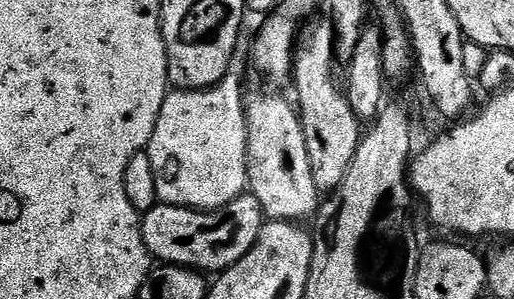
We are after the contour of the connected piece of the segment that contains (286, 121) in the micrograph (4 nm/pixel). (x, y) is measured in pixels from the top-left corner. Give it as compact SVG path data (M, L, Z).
M262 93L245 102L246 180L249 192L260 203L263 214L272 221L297 222L298 217L315 216L320 190L312 179L302 118L295 106L278 93Z

